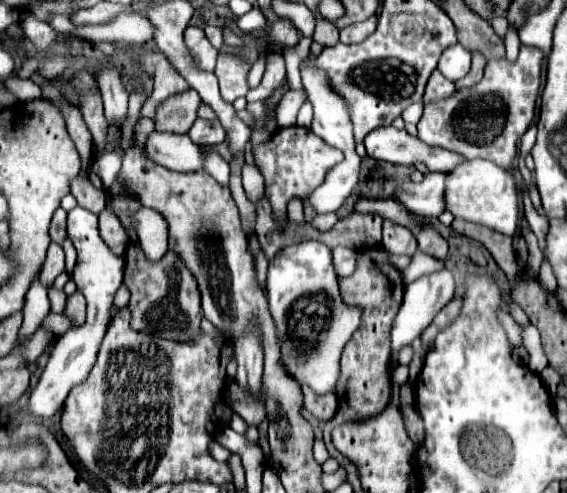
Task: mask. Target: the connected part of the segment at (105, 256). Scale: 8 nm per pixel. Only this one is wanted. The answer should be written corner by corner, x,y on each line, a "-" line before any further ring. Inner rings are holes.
80,205
68,211
68,237
72,239
78,251
78,261
76,261
72,279
78,291
86,297
88,315
86,315
84,325
76,329
68,329
64,335
56,339
52,347
48,365
28,399
28,415
36,421
50,419
62,407
68,391
88,377
98,357
98,349
106,333
106,327
108,327
108,311
114,301
114,293
122,285
122,275
124,275
124,259
110,253
110,249
104,245
102,237
98,235
98,215
94,215
88,209
82,209

